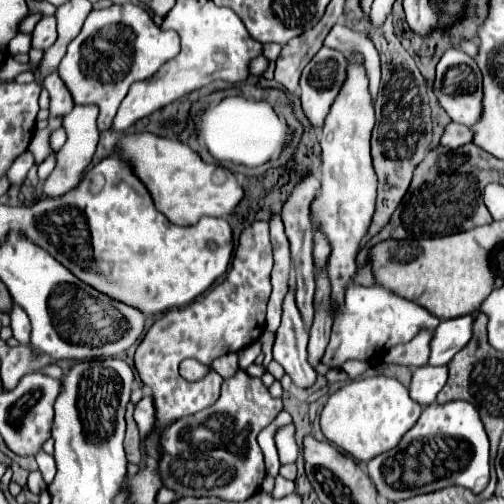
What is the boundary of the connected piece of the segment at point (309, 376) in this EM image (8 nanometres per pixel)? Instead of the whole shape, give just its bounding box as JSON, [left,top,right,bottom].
[272,285,316,389]

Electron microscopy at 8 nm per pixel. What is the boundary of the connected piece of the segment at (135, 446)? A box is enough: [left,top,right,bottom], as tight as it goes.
[124,403,140,463]

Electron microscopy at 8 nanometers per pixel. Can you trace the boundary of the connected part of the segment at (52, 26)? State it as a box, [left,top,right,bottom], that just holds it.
[32,15,58,51]

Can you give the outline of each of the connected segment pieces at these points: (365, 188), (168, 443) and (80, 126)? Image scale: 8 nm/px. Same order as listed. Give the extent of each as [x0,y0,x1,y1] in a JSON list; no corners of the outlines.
[[312,53,376,301],[160,371,282,501],[42,105,98,197]]

